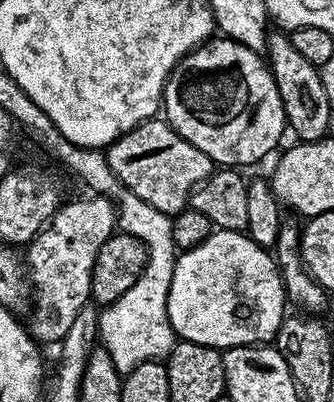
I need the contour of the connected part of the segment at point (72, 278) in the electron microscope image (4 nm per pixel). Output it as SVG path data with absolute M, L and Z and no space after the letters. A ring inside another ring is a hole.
M87 197L65 201L47 226L34 235L26 247L26 277L34 291L26 329L40 344L63 342L78 312L89 305L95 257L118 226L116 208L110 199Z

